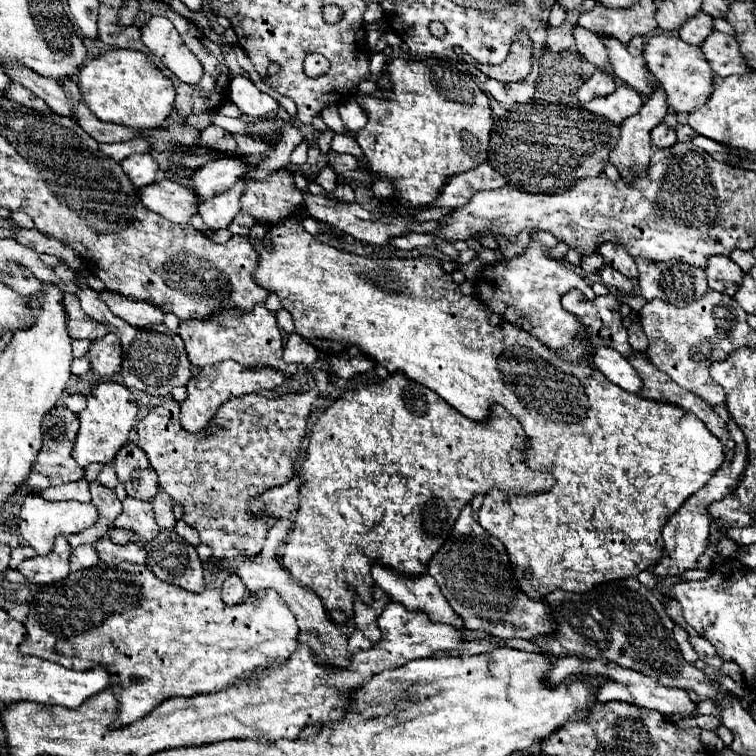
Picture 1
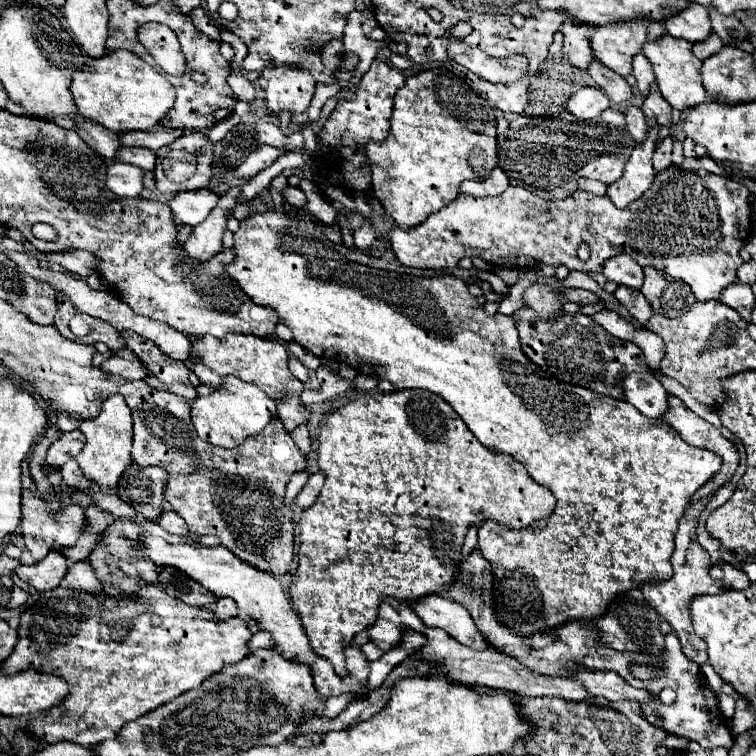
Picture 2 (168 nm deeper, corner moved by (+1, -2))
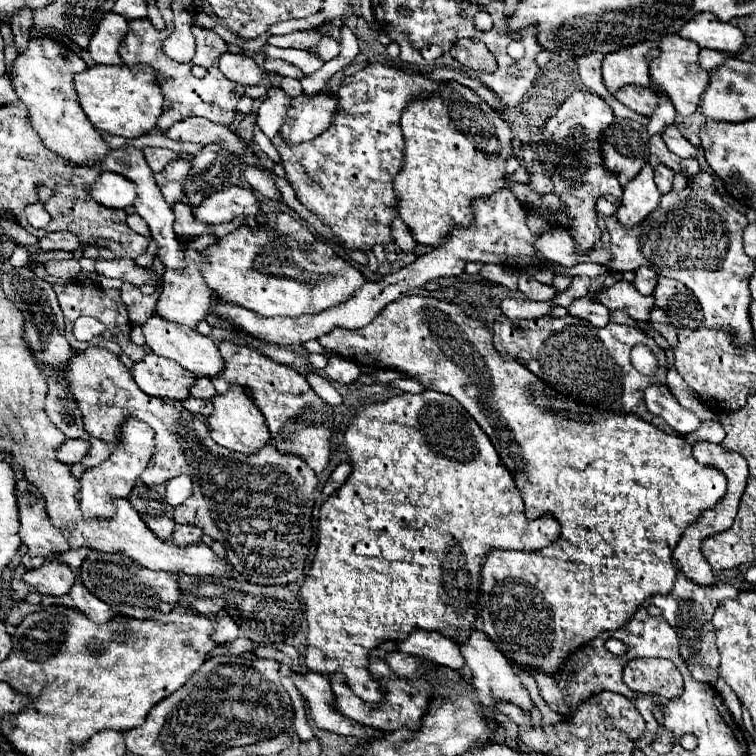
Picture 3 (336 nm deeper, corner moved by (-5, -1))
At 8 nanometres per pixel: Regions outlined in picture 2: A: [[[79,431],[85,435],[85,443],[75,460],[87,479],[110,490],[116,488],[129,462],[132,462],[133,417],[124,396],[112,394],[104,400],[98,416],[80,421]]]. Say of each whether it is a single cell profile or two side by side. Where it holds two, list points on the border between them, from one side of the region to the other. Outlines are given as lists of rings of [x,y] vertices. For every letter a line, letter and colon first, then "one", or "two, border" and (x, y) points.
A: one

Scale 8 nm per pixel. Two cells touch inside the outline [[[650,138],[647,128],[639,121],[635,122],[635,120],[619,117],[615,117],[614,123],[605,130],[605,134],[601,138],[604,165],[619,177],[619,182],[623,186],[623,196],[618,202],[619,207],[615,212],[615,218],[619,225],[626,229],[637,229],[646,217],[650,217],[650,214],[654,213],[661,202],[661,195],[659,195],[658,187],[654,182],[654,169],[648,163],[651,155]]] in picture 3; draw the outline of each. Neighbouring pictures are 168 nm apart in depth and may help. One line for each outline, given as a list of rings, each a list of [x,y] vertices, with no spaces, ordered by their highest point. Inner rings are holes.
[[[616,118],[601,138],[606,168],[619,177],[620,184],[627,186],[639,170],[649,161],[648,135],[639,121]]]
[[[647,163],[639,170],[638,175],[623,187],[623,196],[618,202],[615,218],[619,225],[626,229],[637,229],[638,225],[659,207],[661,195],[655,186],[653,172],[654,169]]]

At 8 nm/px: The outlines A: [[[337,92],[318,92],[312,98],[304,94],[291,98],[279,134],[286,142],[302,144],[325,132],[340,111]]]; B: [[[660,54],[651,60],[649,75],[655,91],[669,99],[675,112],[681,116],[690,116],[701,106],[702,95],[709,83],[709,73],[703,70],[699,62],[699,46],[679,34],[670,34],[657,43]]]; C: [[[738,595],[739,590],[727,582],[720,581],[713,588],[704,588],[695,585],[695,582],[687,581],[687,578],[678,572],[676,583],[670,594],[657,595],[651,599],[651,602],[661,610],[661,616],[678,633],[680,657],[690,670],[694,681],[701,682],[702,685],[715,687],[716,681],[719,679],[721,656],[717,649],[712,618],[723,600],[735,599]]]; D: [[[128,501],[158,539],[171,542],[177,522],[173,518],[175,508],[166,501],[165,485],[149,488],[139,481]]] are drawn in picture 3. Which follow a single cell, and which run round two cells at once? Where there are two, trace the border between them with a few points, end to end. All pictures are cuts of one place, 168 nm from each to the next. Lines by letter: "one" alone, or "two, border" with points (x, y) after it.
A: one
B: one
C: one
D: one

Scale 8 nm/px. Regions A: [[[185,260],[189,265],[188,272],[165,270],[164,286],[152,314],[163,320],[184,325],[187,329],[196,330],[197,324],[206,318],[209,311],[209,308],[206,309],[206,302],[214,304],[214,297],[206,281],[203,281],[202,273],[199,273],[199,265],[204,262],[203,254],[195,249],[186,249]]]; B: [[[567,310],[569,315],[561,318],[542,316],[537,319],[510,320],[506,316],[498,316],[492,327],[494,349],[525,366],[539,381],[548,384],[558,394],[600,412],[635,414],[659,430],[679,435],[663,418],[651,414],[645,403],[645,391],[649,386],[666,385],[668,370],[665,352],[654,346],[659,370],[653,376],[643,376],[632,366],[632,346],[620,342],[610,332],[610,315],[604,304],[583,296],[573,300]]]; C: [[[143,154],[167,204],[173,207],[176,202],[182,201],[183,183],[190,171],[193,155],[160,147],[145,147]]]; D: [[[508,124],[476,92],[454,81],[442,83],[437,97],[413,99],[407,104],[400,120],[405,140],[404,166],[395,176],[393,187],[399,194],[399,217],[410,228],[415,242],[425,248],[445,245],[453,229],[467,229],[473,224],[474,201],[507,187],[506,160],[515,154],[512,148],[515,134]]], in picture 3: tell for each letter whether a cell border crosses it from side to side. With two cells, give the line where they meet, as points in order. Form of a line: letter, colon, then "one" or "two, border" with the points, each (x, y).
A: one
B: two, border (569, 315), (587, 320), (596, 327), (608, 326)
C: two, border (186, 155), (178, 160), (170, 161), (159, 172), (153, 173)
D: one

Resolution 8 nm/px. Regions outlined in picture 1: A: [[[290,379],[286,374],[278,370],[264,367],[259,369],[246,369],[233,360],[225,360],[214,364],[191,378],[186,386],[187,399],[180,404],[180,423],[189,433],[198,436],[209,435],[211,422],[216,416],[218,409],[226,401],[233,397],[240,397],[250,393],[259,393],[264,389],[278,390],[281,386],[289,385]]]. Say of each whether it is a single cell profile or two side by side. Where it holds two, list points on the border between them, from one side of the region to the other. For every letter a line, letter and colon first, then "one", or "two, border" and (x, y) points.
A: one

